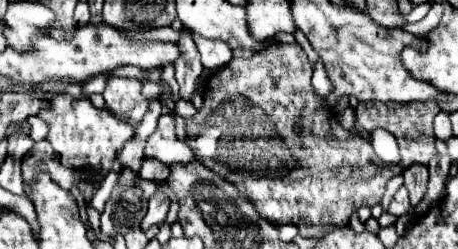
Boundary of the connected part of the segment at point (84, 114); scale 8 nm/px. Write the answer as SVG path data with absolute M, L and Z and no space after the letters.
M59 93L47 101L47 107L39 111L39 117L49 125L47 139L51 141L53 149L59 153L61 163L67 167L93 167L107 171L119 171L121 165L117 163L117 151L125 145L127 139L133 135L133 125L117 119L107 109L97 109L89 99L75 99L67 93Z

